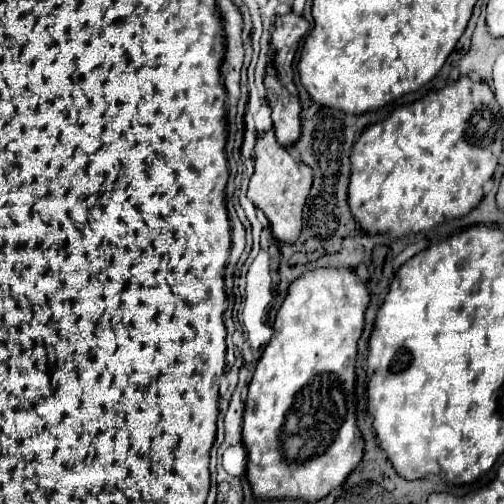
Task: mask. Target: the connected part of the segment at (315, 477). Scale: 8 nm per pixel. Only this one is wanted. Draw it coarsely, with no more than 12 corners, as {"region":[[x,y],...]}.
{"region":[[347,267],[287,291],[243,415],[259,499],[317,501],[359,465]]}

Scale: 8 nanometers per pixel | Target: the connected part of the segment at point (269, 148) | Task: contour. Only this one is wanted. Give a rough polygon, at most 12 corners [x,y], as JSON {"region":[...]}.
{"region":[[269,131],[255,145],[247,197],[275,241],[295,243],[313,185]]}

